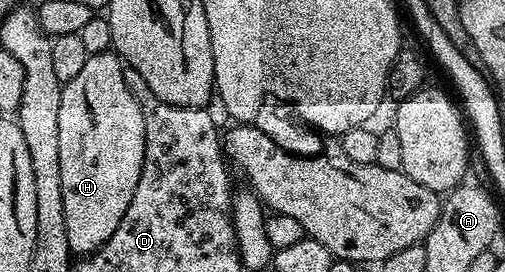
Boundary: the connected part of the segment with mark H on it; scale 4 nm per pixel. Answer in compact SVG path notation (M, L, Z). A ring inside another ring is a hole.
M107 51L104 53L91 53L86 58L84 68L76 75L76 79L65 82L62 86L60 95L60 187L64 187L64 223L68 231L68 247L71 254L89 255L95 253L101 245L108 243L120 227L120 219L124 219L124 211L128 211L128 203L132 203L132 195L136 195L136 183L140 183L140 171L144 167L146 158L146 114L143 106L138 105L134 98L134 93L130 90L130 85L126 82L127 70L124 68L124 62L117 53Z

